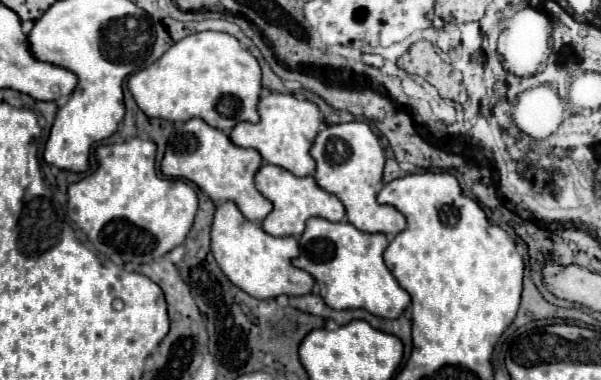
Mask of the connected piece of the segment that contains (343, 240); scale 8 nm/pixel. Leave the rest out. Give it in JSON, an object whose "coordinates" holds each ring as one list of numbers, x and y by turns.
{"coordinates":[[310,218,298,244,300,256,292,260,292,264,314,276,316,284,320,286,320,296,330,308,364,308,370,314,392,320,398,318,410,304,408,292,400,288,382,260,388,246,386,234,360,232,346,220,330,222,324,218]]}

